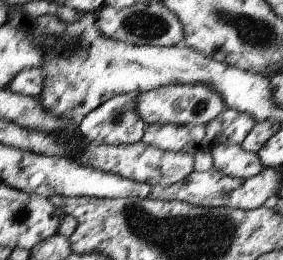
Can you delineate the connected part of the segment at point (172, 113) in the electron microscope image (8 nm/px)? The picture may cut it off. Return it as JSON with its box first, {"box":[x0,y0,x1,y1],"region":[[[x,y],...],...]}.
{"box":[136,83,227,126],"region":[[[204,83],[196,84],[169,84],[158,87],[155,90],[139,92],[136,95],[137,113],[146,123],[151,124],[175,124],[176,126],[206,126],[213,121],[223,110],[227,109],[224,99],[216,94]]]}

